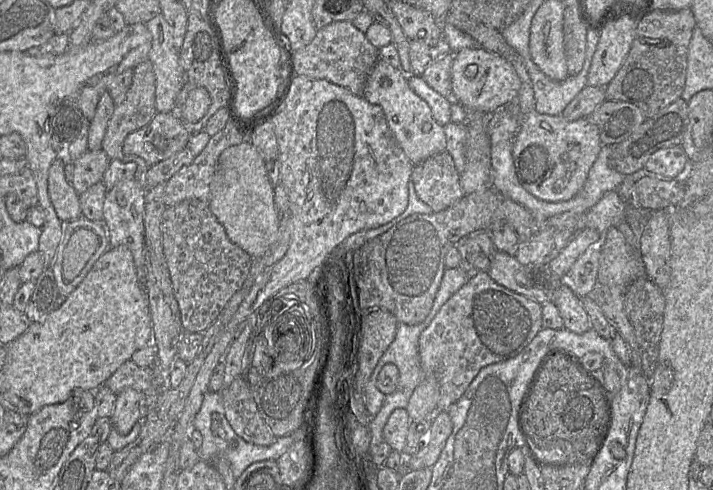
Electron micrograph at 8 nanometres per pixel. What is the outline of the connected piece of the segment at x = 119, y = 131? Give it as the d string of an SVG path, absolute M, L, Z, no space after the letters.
M145 60L133 69L133 81L126 93L125 99L115 105L114 112L108 121L106 133L102 141L102 150L112 159L120 160L124 163L135 162L138 166L138 179L142 182L142 175L148 170L149 166L144 159L135 155L126 155L123 152L125 138L132 132L141 129L149 124L158 112L155 106L156 78L153 64Z

